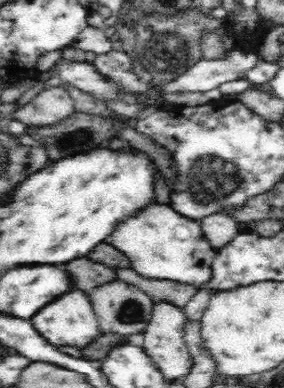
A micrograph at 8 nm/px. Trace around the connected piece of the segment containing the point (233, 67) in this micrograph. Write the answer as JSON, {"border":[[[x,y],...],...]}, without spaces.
{"border":[[[232,49],[224,58],[200,60],[178,79],[162,86],[162,96],[174,92],[206,92],[224,82],[246,79],[246,72],[256,68],[261,56],[257,51]]]}

